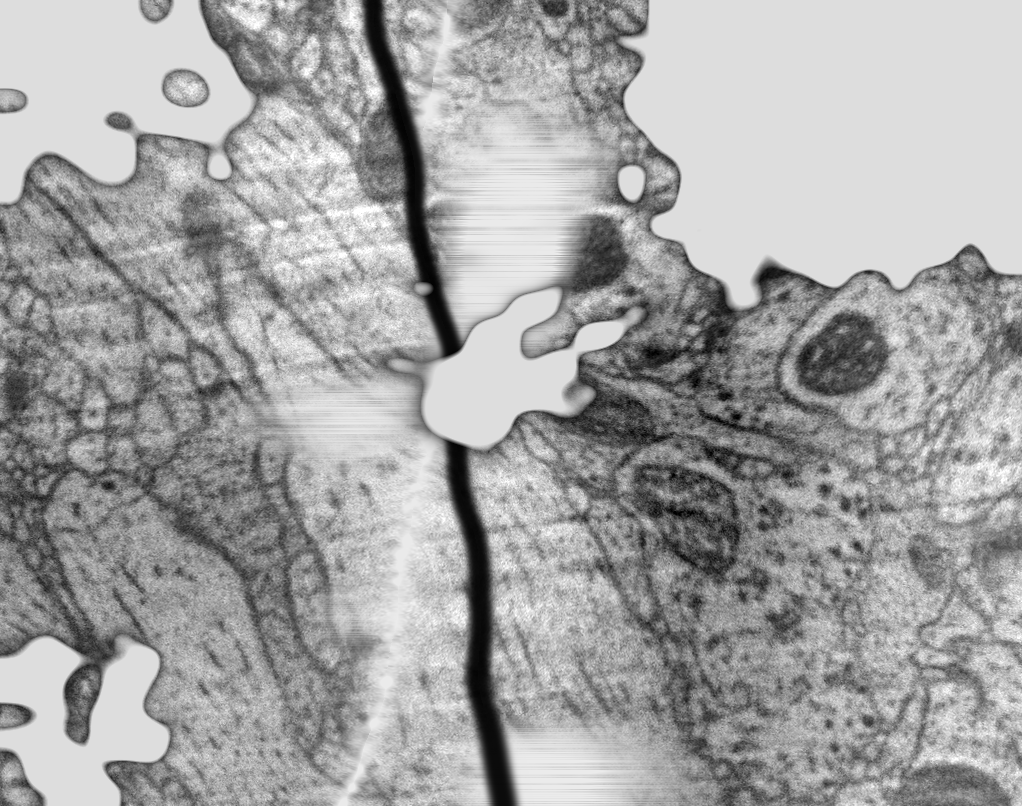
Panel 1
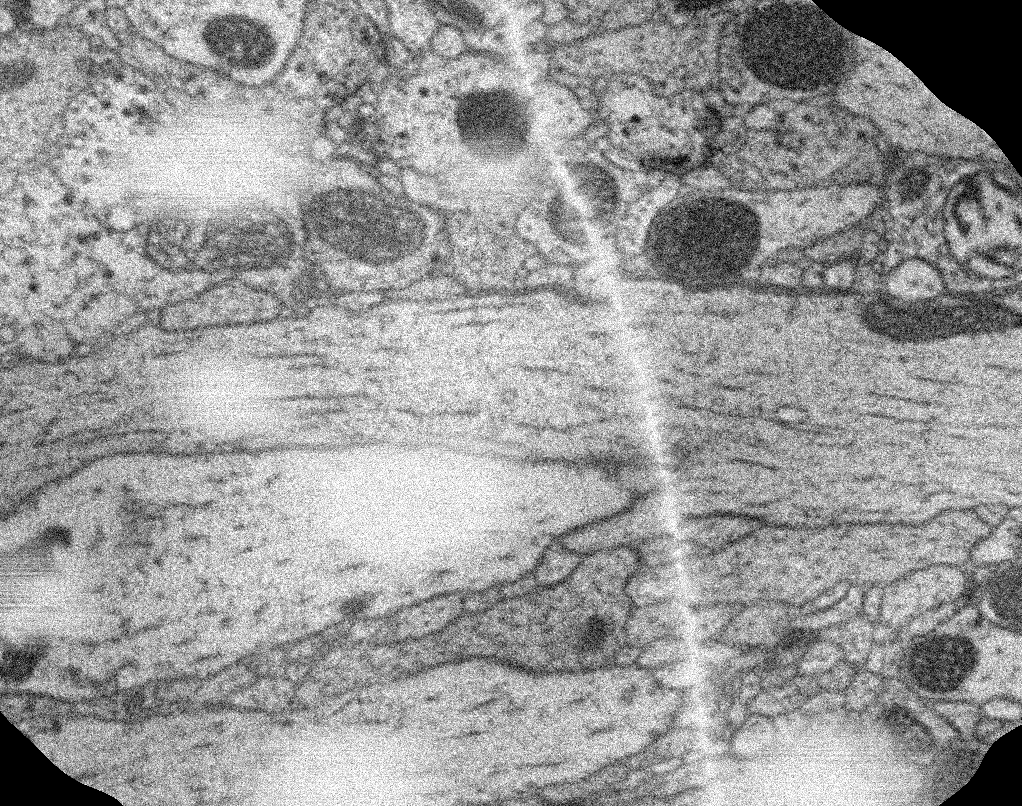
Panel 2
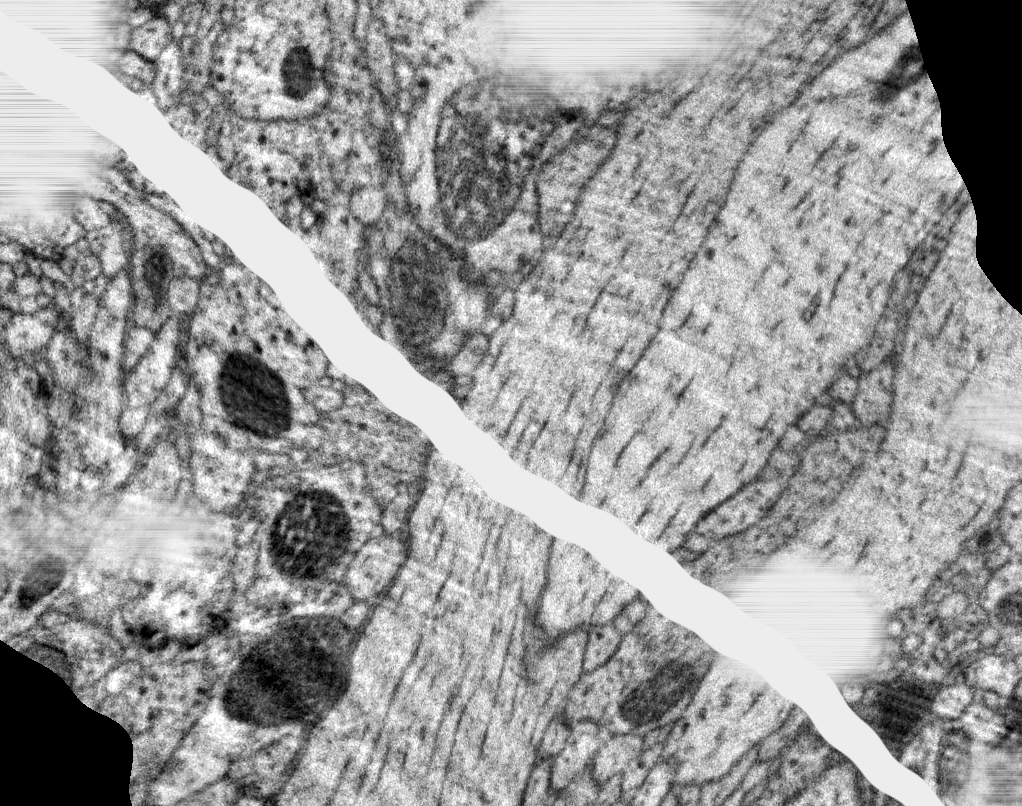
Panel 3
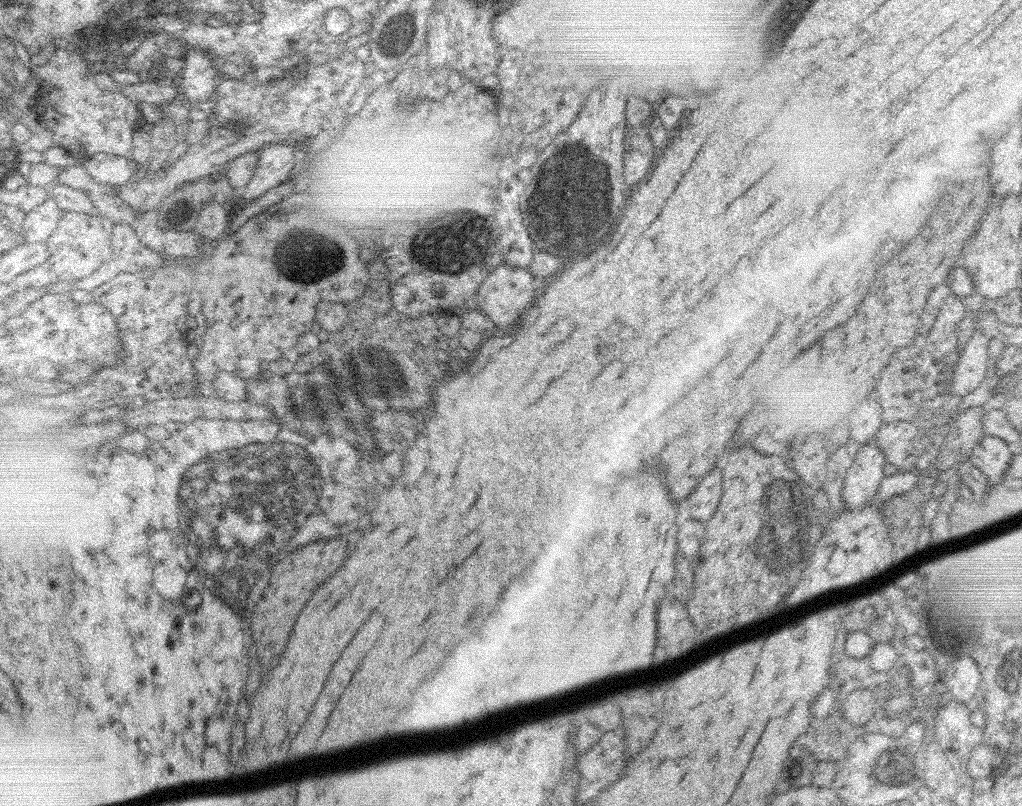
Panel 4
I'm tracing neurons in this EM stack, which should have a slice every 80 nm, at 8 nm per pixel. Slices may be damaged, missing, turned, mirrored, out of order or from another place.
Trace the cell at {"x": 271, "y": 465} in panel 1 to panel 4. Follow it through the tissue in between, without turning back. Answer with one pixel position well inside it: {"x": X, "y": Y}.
{"x": 702, "y": 505}

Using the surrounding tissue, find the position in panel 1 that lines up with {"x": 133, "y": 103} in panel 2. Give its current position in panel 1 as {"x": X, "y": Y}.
{"x": 836, "y": 492}

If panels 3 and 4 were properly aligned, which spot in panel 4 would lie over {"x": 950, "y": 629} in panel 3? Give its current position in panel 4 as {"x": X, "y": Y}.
{"x": 888, "y": 696}

